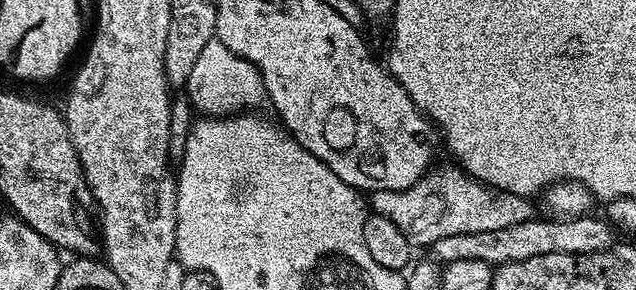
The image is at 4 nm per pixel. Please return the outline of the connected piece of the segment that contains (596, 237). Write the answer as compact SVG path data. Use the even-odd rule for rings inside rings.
M602 216L571 217L568 219L534 219L515 226L504 227L501 230L480 231L477 234L450 235L430 245L429 253L436 262L449 265L457 260L477 259L486 265L498 267L505 263L517 263L521 259L533 259L533 255L553 255L554 253L600 253L616 244L617 233L610 221Z

